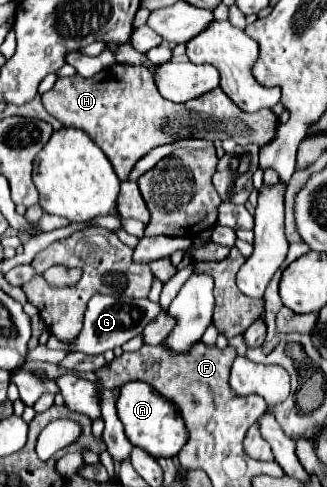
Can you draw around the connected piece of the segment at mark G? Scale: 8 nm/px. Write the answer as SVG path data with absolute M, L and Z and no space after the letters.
M95 294L89 304L87 304L87 312L85 312L85 326L81 330L81 334L71 342L71 344L63 344L52 334L47 341L47 348L57 350L67 350L67 352L85 352L85 354L103 354L105 350L113 350L121 344L125 344L127 340L131 340L133 336L141 334L141 330L153 320L157 318L161 312L165 312L161 308L159 302L151 302L151 300L137 300L137 298L127 298L127 296L105 296L105 294Z

